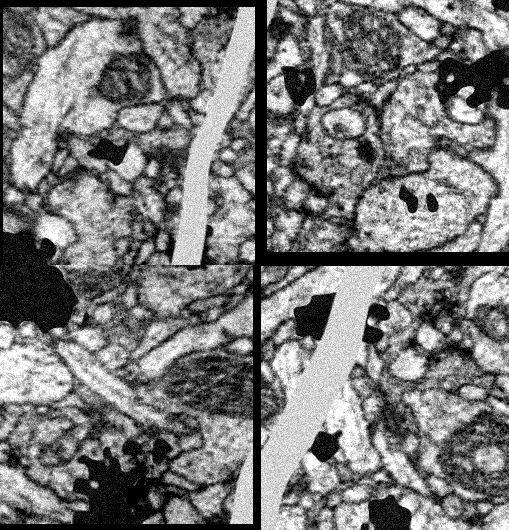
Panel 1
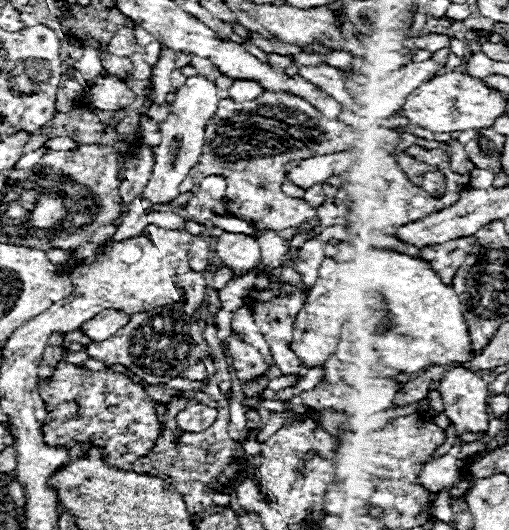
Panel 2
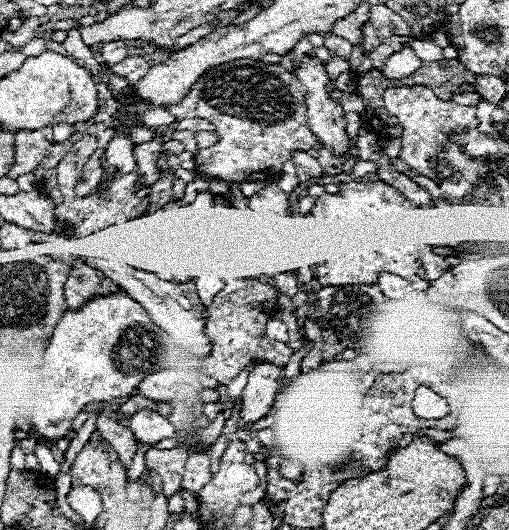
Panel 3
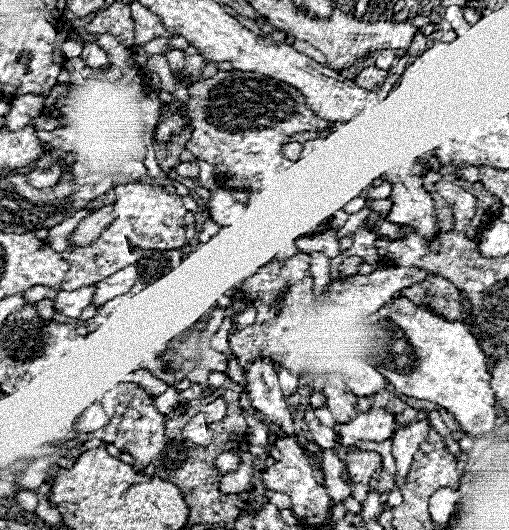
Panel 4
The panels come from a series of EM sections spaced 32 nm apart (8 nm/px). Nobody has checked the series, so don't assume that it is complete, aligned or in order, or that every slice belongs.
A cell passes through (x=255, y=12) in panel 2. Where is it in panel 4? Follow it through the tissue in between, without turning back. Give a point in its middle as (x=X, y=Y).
(x=346, y=44)

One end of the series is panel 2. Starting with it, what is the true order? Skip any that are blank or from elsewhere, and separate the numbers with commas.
2, 1, 3, 4

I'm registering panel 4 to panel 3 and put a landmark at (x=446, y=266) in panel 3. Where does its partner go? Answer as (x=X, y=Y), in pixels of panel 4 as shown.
(x=49, y=238)

